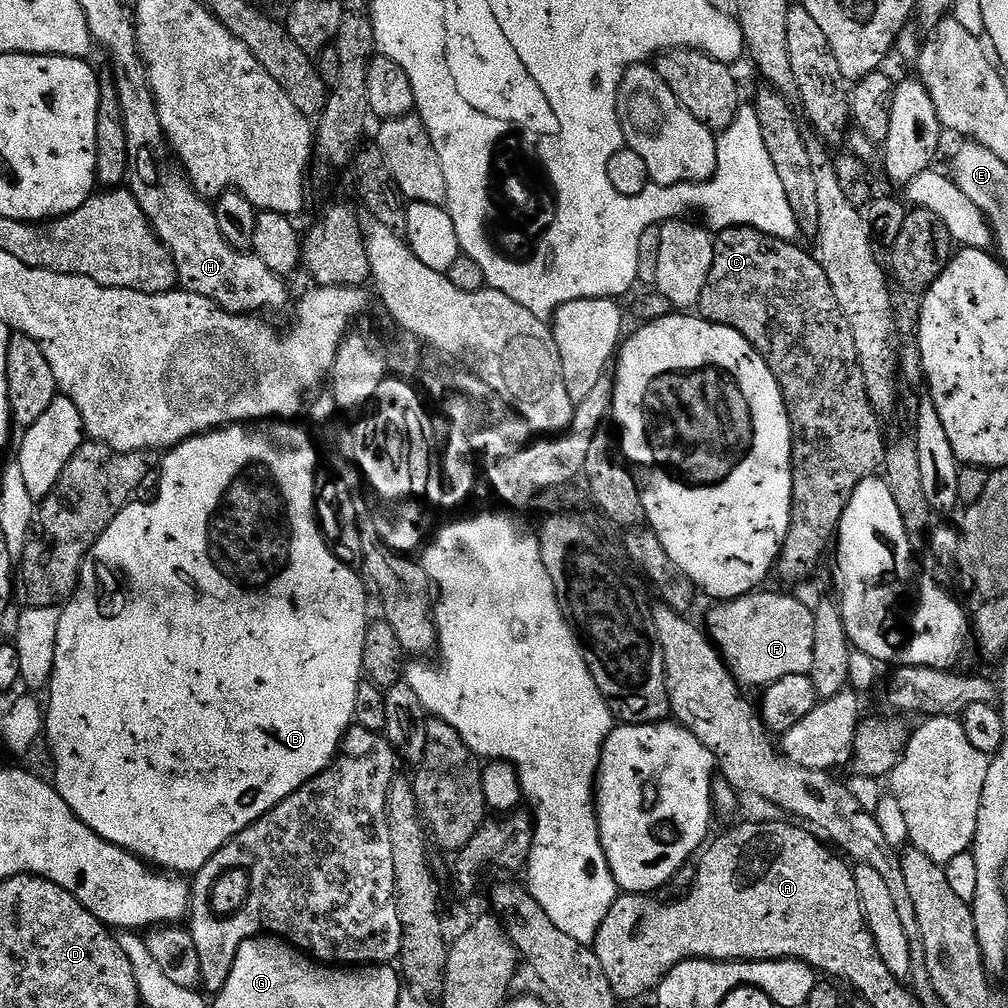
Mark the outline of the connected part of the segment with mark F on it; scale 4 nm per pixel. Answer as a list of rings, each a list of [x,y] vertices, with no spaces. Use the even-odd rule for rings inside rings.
[[[757,590],[747,592],[733,600],[717,603],[716,608],[708,612],[707,635],[724,658],[724,663],[732,672],[736,683],[741,686],[749,684],[752,688],[763,690],[769,684],[782,678],[790,678],[794,674],[809,675],[814,662],[814,618],[815,611],[809,605],[798,602],[795,595],[783,596],[780,592],[764,592]]]

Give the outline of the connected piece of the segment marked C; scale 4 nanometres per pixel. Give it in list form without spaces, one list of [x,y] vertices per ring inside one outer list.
[[[728,228],[724,232],[717,232],[714,236],[714,260],[713,268],[709,270],[708,284],[702,290],[698,303],[698,312],[703,319],[712,324],[730,326],[758,350],[758,354],[770,366],[774,378],[784,395],[784,404],[788,407],[788,417],[792,420],[792,521],[790,530],[786,534],[786,542],[780,550],[778,561],[778,576],[791,582],[804,582],[808,576],[820,564],[820,558],[824,550],[829,549],[830,543],[837,535],[840,527],[840,519],[850,502],[850,494],[868,476],[875,476],[881,471],[884,454],[886,451],[886,439],[880,433],[880,420],[875,408],[873,408],[870,398],[866,394],[866,382],[862,378],[862,366],[858,362],[858,346],[854,346],[854,334],[850,334],[850,322],[842,314],[842,306],[838,306],[838,298],[834,298],[834,290],[830,286],[830,278],[822,270],[822,266],[816,260],[811,251],[803,252],[799,248],[799,243],[790,240],[779,240],[765,232],[759,232],[757,228]]]

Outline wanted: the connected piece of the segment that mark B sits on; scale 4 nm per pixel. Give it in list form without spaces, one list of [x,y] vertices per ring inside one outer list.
[[[268,422],[263,426],[229,426],[219,430],[204,433],[203,436],[192,436],[186,442],[182,442],[176,448],[167,453],[164,465],[160,468],[160,493],[156,496],[153,504],[136,504],[129,502],[126,507],[110,522],[110,526],[96,539],[94,547],[88,551],[88,557],[80,567],[80,580],[76,584],[76,590],[71,600],[63,605],[60,621],[58,622],[58,642],[54,650],[54,670],[52,682],[46,689],[46,740],[52,747],[52,760],[56,763],[56,780],[54,787],[60,793],[60,797],[74,810],[74,814],[94,834],[98,834],[106,842],[114,846],[133,852],[141,860],[168,874],[195,874],[214,858],[222,846],[226,846],[242,830],[246,830],[258,818],[262,818],[278,802],[290,798],[290,794],[297,792],[306,782],[313,780],[318,774],[322,774],[332,765],[336,753],[340,751],[340,743],[344,735],[354,724],[354,698],[358,694],[358,686],[362,682],[364,663],[362,662],[362,650],[366,646],[366,630],[370,623],[368,616],[368,592],[361,573],[355,567],[343,564],[333,554],[320,532],[320,525],[316,523],[316,448],[312,440],[297,425],[292,422]]]

